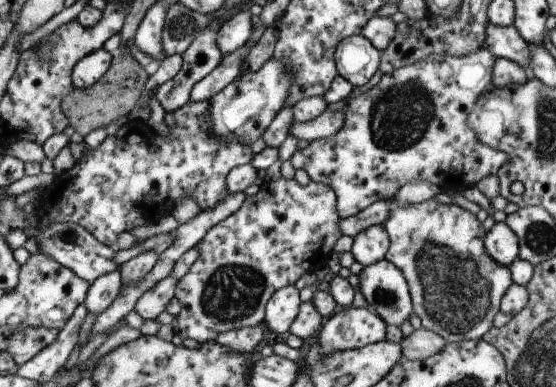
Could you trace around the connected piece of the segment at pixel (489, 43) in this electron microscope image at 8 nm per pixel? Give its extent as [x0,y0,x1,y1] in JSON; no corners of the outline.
[483,22,532,78]

